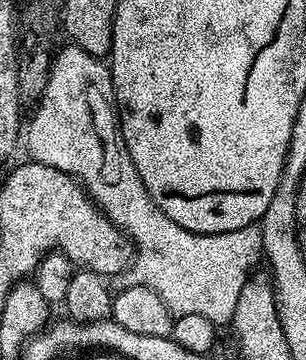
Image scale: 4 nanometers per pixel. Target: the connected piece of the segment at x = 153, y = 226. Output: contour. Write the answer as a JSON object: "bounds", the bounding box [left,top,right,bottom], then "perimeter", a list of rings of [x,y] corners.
{"bounds":[26,43,264,327],"perimeter":[[[70,43],[64,46],[59,54],[56,52],[52,56],[51,73],[47,77],[45,91],[34,106],[36,109],[31,122],[28,125],[26,122],[26,156],[37,163],[45,163],[45,167],[57,167],[57,171],[65,171],[70,177],[78,179],[79,184],[87,190],[88,197],[103,210],[105,216],[125,237],[130,237],[135,247],[135,260],[131,268],[122,274],[124,286],[149,287],[175,317],[205,315],[205,319],[209,319],[216,327],[226,326],[237,309],[242,287],[256,268],[255,260],[264,256],[262,228],[254,224],[228,233],[194,233],[181,227],[181,223],[173,223],[173,219],[169,219],[169,215],[157,207],[145,183],[141,183],[137,167],[133,167],[133,159],[129,159],[123,133],[119,130],[119,114],[110,68],[89,51],[81,51],[81,47]]]}

